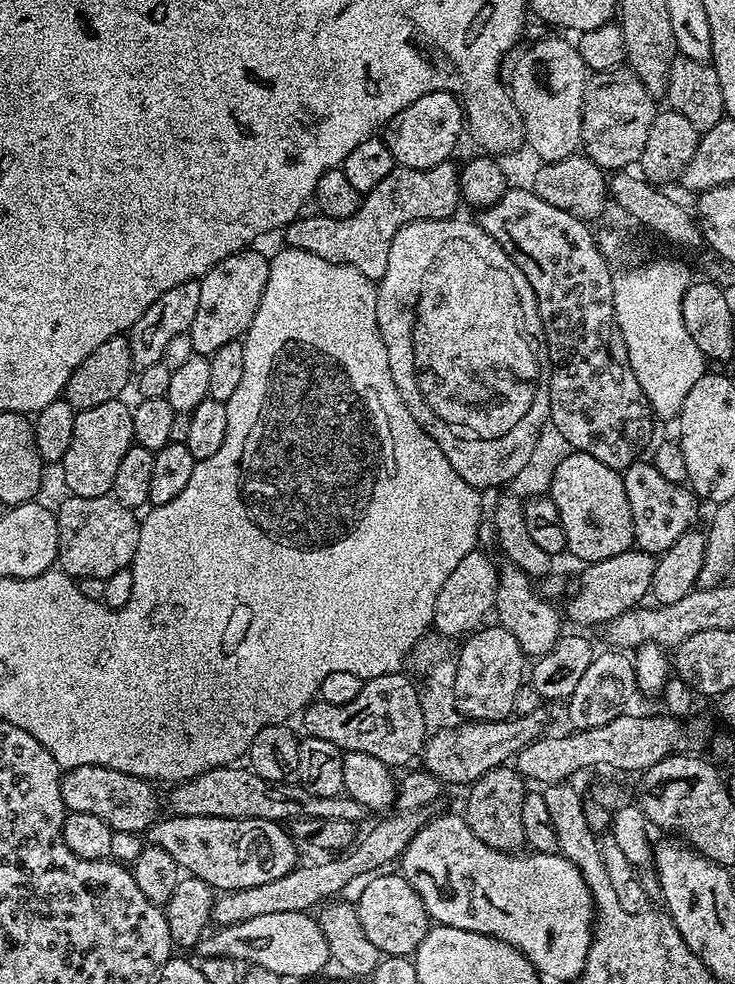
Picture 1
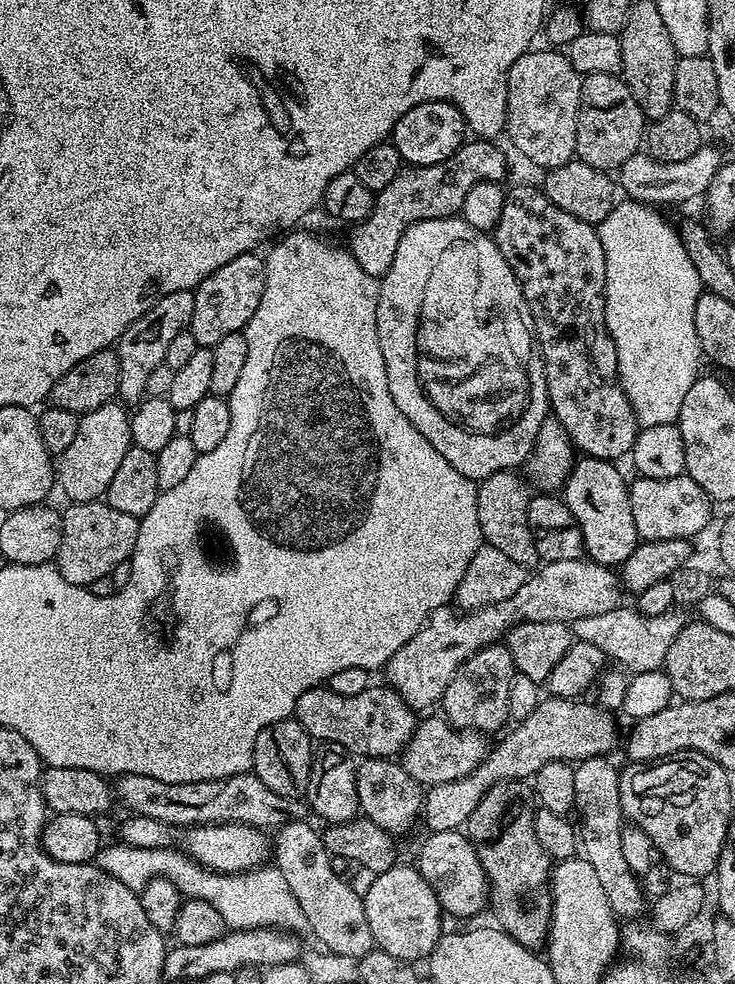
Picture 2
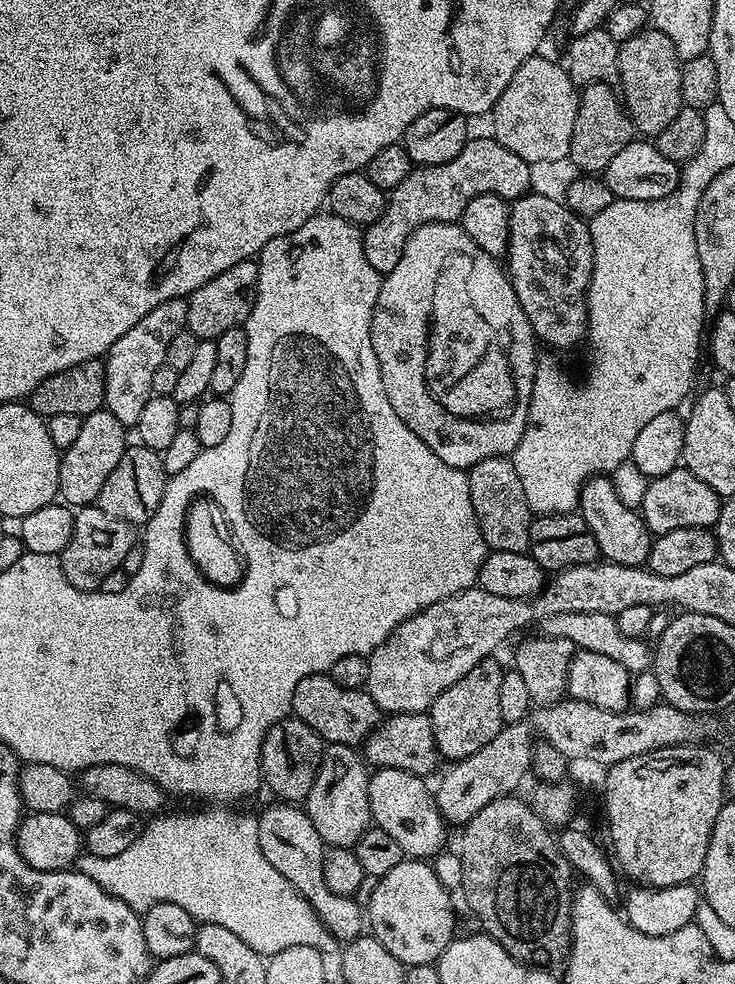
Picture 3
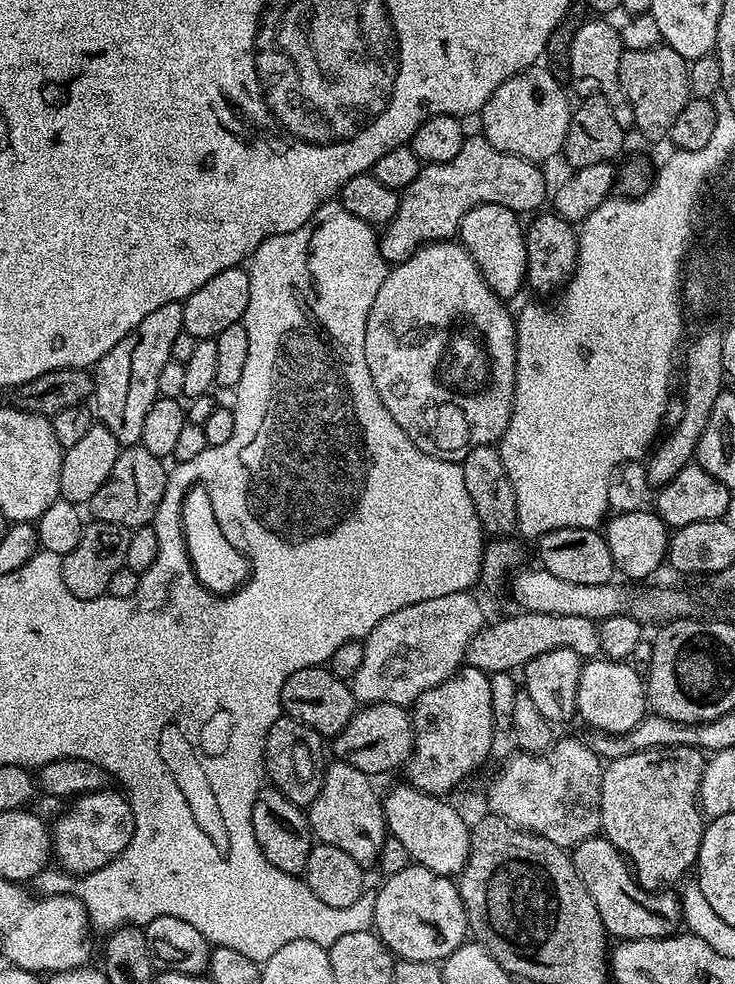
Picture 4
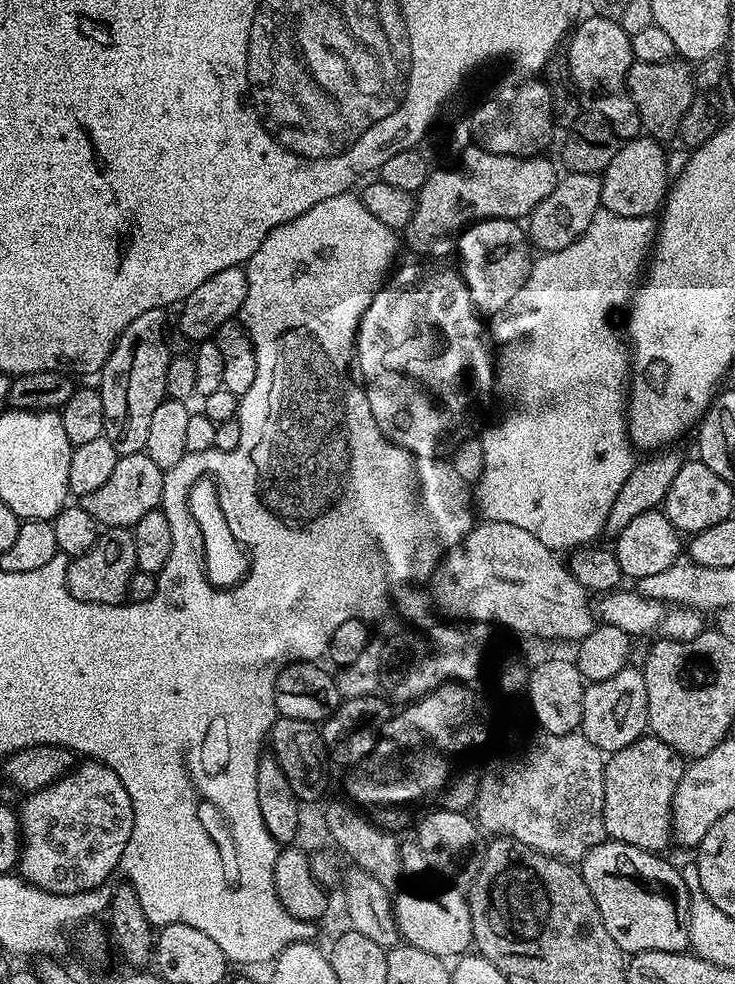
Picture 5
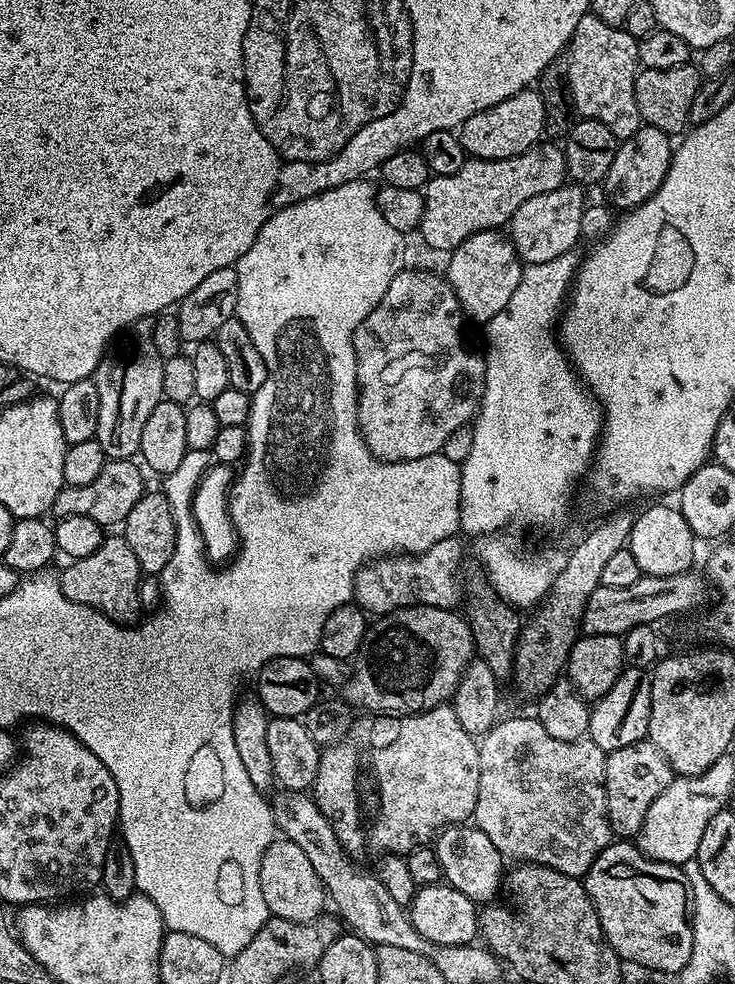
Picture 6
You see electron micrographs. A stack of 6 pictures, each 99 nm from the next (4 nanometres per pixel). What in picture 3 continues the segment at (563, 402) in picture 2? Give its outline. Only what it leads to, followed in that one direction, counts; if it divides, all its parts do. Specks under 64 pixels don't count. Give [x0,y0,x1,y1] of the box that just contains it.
[506,191,594,348]

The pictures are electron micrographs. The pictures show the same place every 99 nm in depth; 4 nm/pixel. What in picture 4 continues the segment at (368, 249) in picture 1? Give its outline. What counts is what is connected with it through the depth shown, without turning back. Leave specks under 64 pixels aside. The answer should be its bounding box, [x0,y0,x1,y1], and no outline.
[379,134,549,265]

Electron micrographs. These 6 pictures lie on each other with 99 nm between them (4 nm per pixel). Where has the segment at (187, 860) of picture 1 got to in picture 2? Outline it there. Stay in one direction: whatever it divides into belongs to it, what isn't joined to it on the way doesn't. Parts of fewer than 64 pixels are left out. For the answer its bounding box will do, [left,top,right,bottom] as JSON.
[120,815,274,872]

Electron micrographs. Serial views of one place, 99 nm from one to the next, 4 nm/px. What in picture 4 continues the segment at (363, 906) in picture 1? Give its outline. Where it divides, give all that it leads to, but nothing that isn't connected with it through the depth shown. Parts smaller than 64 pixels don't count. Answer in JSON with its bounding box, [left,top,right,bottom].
[371,862,469,962]

